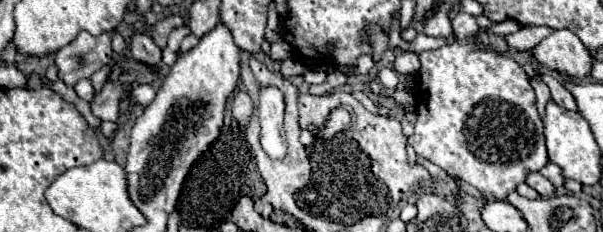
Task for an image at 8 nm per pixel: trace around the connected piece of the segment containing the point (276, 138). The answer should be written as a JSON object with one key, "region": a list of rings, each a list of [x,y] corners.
{"region":[[[268,86],[260,90],[260,104],[258,104],[258,118],[260,118],[260,144],[264,152],[280,160],[286,156],[286,136],[282,128],[284,116],[284,96],[278,88]]]}

